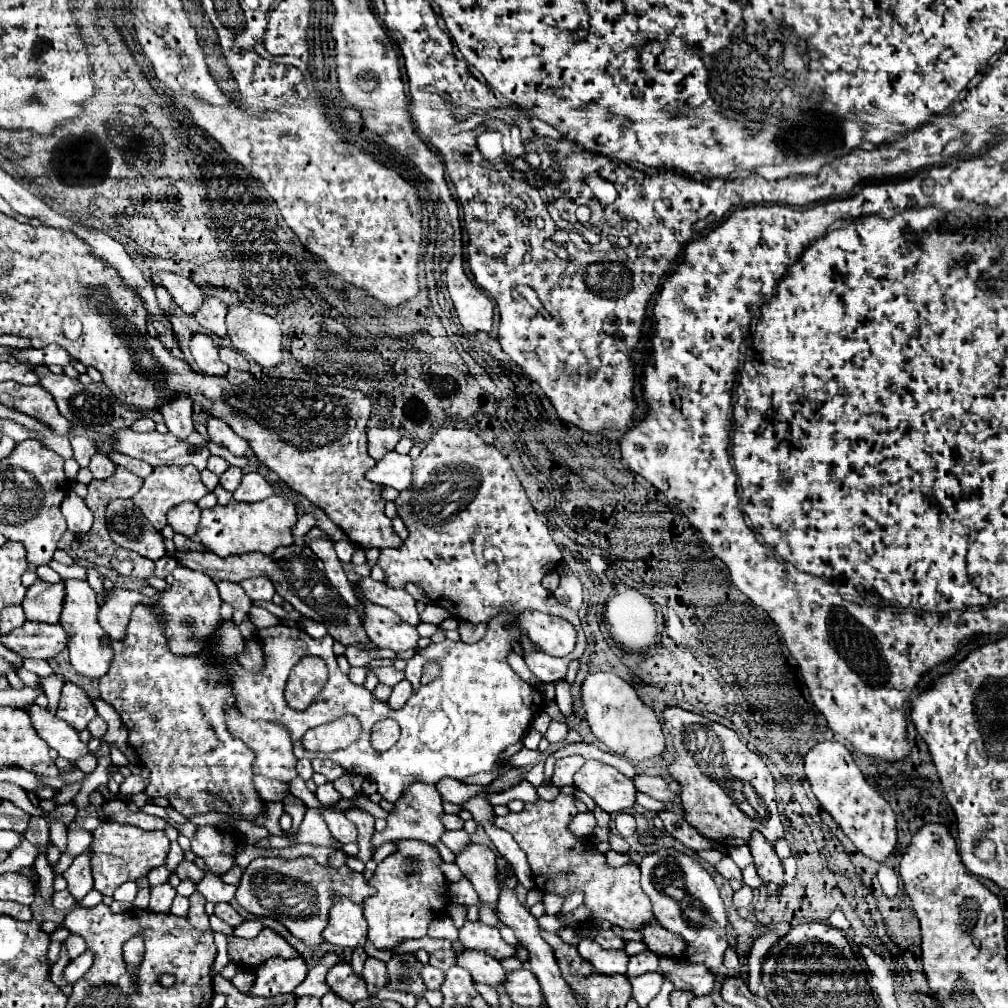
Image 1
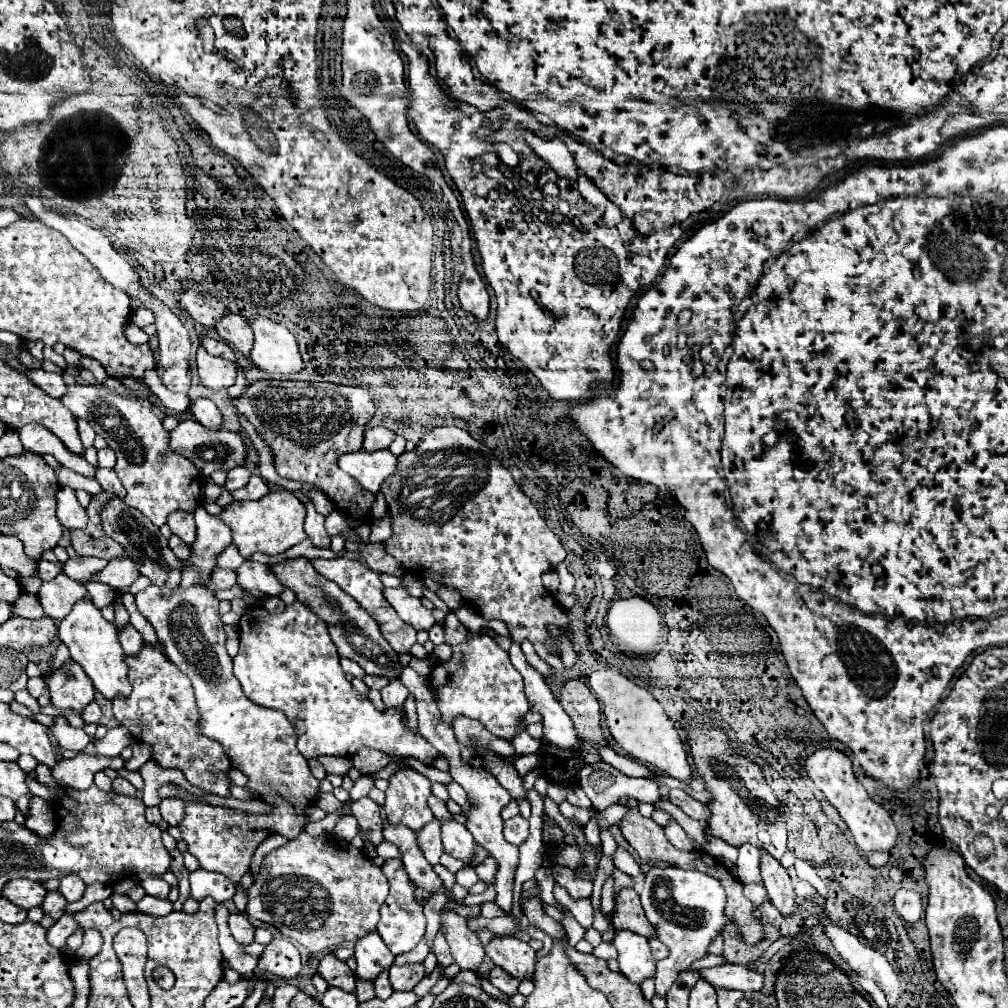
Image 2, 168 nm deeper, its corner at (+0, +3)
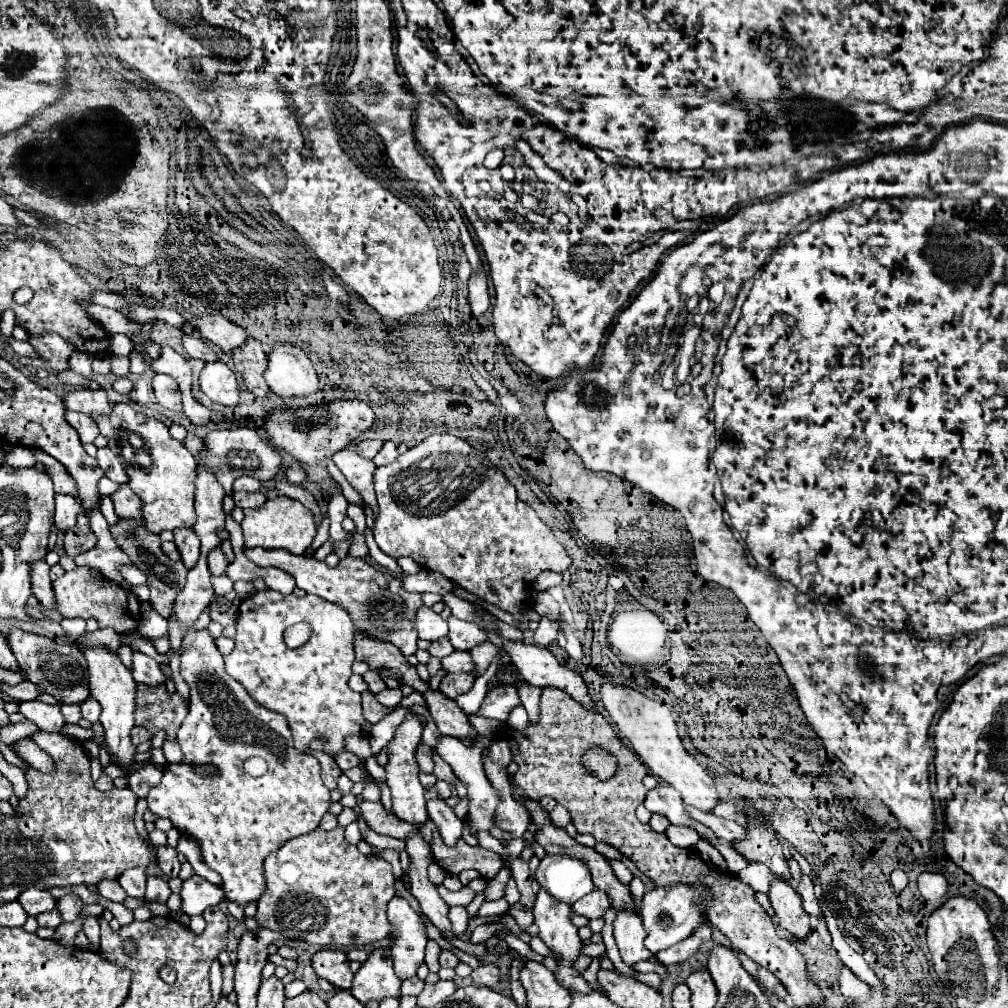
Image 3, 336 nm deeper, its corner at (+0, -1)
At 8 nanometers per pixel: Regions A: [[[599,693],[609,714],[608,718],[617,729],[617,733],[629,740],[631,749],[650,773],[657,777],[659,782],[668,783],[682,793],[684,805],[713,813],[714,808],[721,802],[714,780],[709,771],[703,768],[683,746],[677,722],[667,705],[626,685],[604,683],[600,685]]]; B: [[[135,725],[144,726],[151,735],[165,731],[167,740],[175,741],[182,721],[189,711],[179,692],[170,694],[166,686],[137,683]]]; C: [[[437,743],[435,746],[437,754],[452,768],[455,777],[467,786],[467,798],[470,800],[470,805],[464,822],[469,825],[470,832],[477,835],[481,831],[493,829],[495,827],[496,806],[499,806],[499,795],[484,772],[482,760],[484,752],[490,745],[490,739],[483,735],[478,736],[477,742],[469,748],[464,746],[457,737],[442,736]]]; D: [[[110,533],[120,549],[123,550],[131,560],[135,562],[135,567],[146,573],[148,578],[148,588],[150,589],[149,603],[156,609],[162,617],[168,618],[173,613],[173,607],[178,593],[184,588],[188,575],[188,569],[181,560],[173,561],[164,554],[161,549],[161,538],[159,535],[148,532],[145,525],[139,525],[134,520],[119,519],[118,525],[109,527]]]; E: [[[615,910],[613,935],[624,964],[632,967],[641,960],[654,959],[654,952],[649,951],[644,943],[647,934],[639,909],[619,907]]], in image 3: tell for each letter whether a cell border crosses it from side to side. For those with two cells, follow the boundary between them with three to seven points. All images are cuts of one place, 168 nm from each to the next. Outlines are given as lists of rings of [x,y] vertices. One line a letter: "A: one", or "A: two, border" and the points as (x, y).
A: one
B: one
C: one
D: one
E: one

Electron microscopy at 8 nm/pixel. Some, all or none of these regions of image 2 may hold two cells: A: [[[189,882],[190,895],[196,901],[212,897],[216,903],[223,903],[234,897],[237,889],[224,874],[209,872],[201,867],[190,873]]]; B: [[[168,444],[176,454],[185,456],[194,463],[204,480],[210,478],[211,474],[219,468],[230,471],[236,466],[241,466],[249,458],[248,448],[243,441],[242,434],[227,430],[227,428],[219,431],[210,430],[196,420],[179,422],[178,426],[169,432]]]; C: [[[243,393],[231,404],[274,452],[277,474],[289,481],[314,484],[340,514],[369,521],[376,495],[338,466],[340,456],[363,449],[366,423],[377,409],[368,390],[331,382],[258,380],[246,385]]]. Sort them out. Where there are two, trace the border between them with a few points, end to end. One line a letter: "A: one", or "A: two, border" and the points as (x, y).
A: one
B: one
C: one

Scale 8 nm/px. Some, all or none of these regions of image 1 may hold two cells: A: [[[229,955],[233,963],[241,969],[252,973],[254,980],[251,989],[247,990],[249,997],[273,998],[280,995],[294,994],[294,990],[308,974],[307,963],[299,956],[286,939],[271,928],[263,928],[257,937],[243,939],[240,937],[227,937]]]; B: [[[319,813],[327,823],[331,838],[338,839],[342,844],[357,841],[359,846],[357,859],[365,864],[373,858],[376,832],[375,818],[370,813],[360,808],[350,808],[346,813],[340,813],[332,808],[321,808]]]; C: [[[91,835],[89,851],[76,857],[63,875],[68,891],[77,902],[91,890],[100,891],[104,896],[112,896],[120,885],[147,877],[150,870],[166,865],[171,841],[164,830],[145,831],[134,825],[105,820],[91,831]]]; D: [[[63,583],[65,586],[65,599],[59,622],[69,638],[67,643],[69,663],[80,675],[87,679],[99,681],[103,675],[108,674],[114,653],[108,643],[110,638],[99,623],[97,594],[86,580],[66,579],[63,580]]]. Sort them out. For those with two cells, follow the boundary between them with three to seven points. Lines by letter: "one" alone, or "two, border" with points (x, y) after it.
A: two, border (298, 956), (269, 956), (252, 973)
B: two, border (345, 813), (345, 817), (356, 828), (357, 840)
C: two, border (88, 851), (88, 867), (93, 881), (91, 885), (93, 889)
D: one

